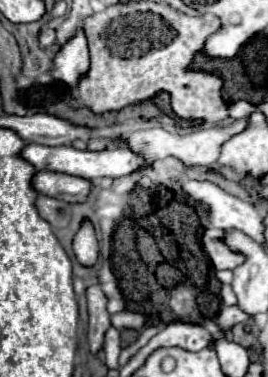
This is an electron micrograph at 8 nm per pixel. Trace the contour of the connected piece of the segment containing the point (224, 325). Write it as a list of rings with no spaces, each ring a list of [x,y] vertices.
[[[229,306],[229,308],[221,308],[221,314],[219,314],[219,328],[221,332],[229,332],[235,324],[241,324],[249,320],[249,316],[245,316],[245,312],[241,312],[237,306]]]

